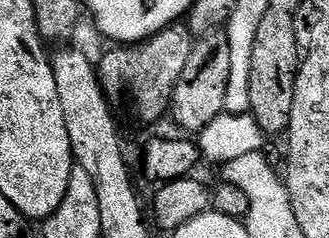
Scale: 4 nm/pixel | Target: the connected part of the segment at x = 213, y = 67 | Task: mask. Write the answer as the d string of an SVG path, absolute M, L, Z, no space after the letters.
M212 31L200 36L195 42L193 51L189 55L189 63L185 63L185 71L181 71L181 79L177 79L177 87L171 96L169 117L174 120L187 135L199 135L203 129L209 127L218 116L225 113L225 91L229 83L229 39L226 32Z

